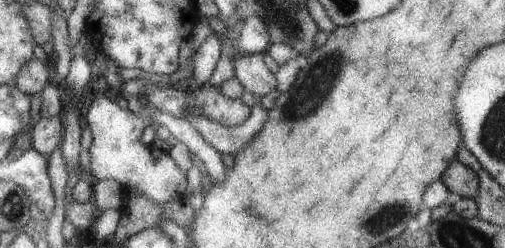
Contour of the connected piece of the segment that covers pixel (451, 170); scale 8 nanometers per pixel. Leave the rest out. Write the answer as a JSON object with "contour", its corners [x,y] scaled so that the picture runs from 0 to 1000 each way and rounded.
{"contour":[[[897,645],[869,718],[875,742],[911,798],[941,798],[947,774],[943,698],[905,645]]]}

